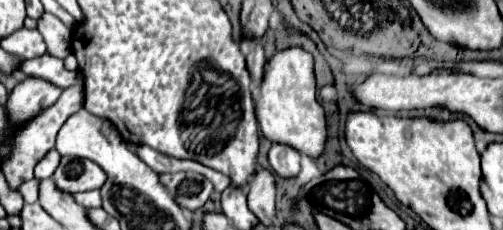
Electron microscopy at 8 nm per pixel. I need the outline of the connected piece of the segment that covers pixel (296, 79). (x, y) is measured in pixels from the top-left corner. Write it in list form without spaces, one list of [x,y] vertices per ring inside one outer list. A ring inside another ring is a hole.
[[[300,46],[278,50],[266,60],[260,98],[256,102],[256,118],[262,134],[270,142],[280,142],[296,148],[306,156],[320,156],[326,142],[326,118],[316,100],[316,76],[312,54]]]

